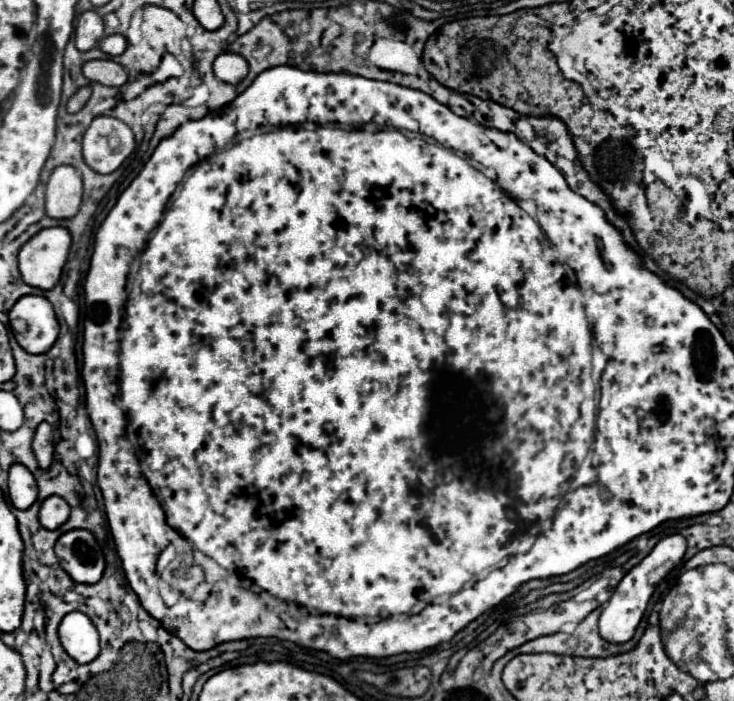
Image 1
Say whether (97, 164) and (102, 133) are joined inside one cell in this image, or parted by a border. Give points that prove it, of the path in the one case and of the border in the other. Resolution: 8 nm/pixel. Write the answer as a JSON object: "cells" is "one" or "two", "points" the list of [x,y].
{"cells":"one","points":[[95,164],[92,135]]}

